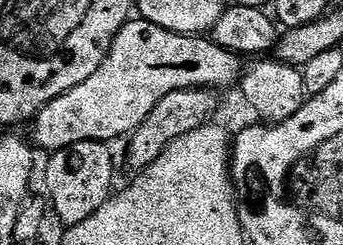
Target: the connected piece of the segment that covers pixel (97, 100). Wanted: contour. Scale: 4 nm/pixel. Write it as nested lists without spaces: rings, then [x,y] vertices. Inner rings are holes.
[[[132,18],[117,33],[101,69],[89,81],[81,81],[81,85],[39,110],[33,120],[34,146],[54,153],[85,141],[122,140],[153,113],[161,97],[190,87],[224,89],[234,83],[236,86],[244,70],[245,63],[240,56],[217,45],[210,37],[182,35],[153,25],[148,19]]]

